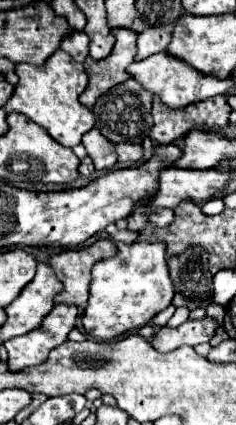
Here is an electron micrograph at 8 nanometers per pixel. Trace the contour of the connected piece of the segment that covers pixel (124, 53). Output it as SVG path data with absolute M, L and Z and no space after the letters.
M115 28L113 36L117 38L111 54L103 60L85 60L85 68L89 72L89 86L81 94L81 104L93 106L95 100L105 94L115 84L121 84L123 80L131 78L127 72L127 66L135 60L137 52L137 36L135 32L127 32L125 28Z

